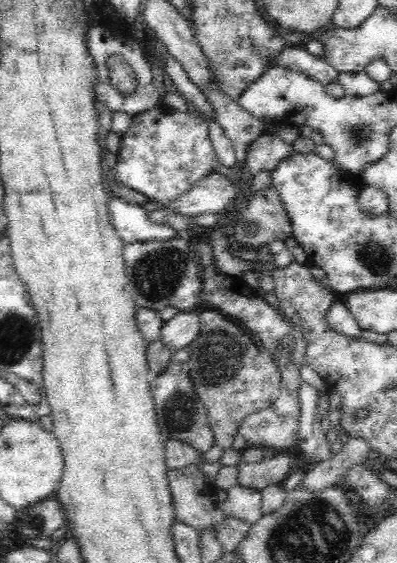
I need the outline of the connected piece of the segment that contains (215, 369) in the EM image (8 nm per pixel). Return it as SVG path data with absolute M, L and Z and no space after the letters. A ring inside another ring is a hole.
M219 310L199 312L199 334L187 350L189 358L183 362L183 370L187 370L189 380L193 382L193 392L207 408L215 444L229 450L239 424L281 398L281 374L273 364L273 356L267 350L259 350L253 338Z

